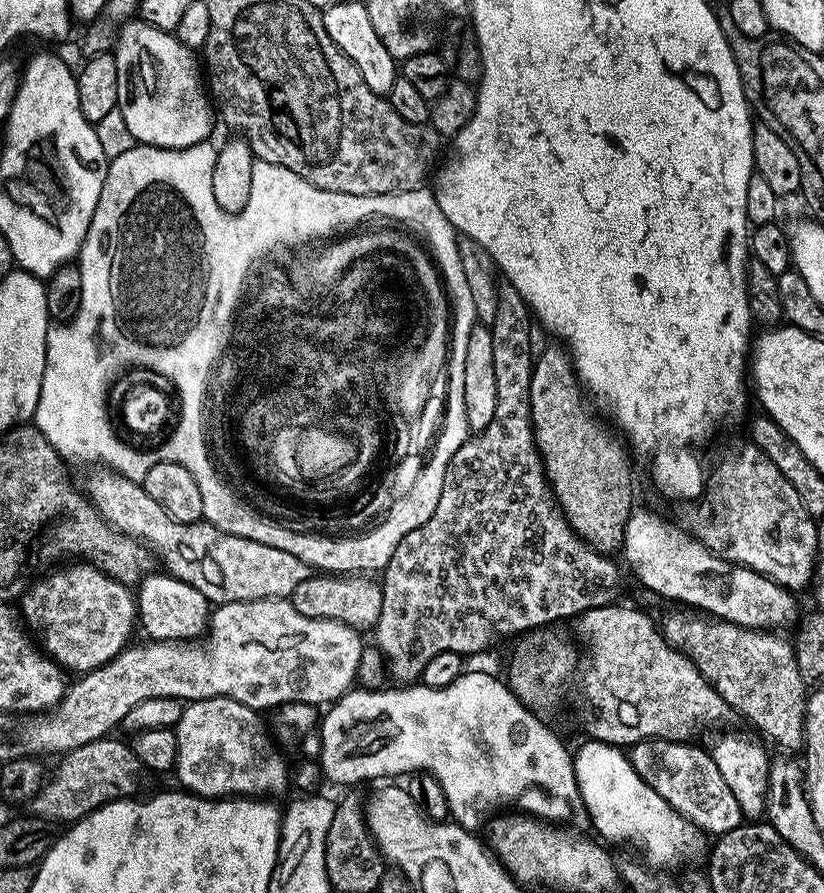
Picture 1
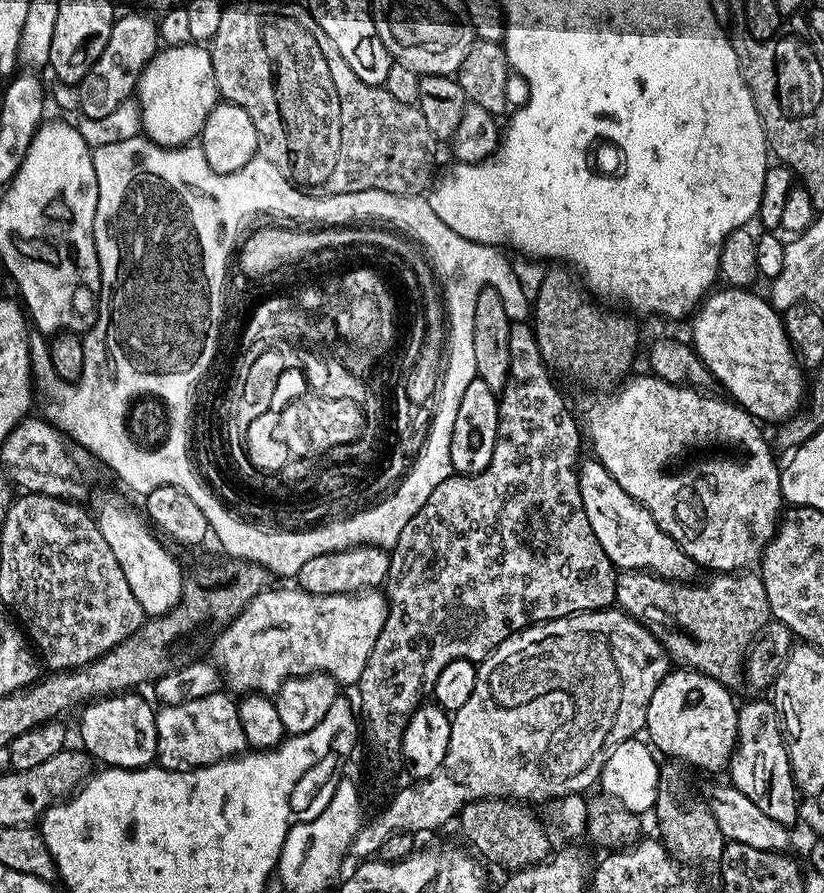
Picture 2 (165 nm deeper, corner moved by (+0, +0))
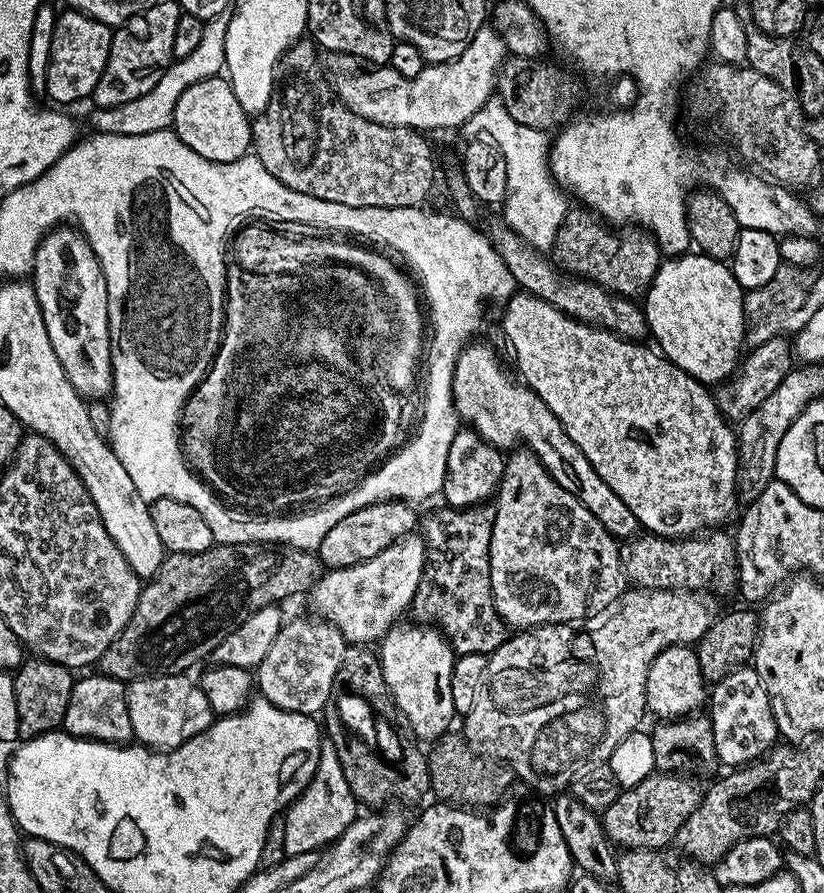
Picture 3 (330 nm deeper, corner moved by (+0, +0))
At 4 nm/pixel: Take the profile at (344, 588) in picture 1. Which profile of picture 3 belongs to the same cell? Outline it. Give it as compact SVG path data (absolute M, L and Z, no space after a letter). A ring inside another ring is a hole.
M387 500L374 506L362 506L362 510L354 510L354 514L342 518L326 538L322 538L318 549L320 563L325 569L345 568L358 562L366 562L366 558L374 558L374 554L382 554L386 546L394 543L399 536L415 533L418 528L418 516L411 503L403 500Z

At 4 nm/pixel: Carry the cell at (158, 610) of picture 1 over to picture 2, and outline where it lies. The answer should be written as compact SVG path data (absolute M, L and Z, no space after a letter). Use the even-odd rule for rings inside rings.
M100 492L93 498L90 508L98 530L102 530L102 538L106 538L110 550L114 550L114 558L118 558L118 566L122 566L122 574L126 574L126 582L130 582L130 590L134 590L134 598L138 598L138 606L142 606L145 617L169 612L184 592L186 572L168 553L167 546L163 544L165 541L153 531L141 513L136 513L120 496Z

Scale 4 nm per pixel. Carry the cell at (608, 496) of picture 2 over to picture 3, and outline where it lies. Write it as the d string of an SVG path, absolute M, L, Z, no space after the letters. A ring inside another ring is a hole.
M468 342L459 349L452 369L452 404L456 415L471 431L501 450L512 450L523 442L532 451L542 466L553 476L554 482L577 496L595 518L598 518L606 530L617 538L631 538L637 535L638 525L634 514L630 514L630 506L610 490L602 478L598 478L598 470L590 466L590 458L574 446L574 442L566 434L566 430L554 418L554 414L532 393L531 388L523 383L511 380L504 373L500 360L492 348L484 344Z

